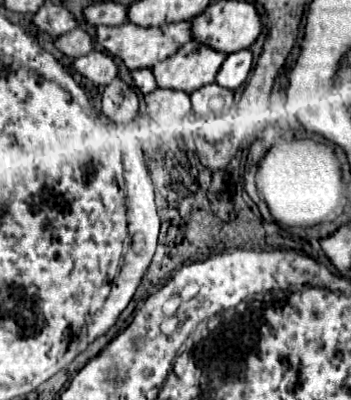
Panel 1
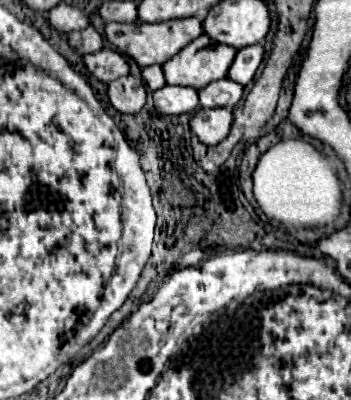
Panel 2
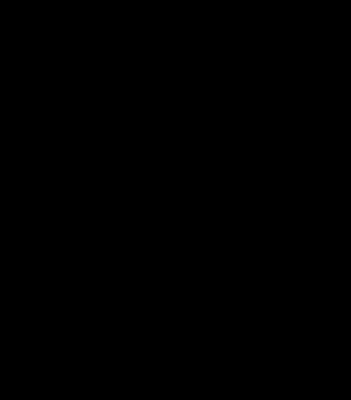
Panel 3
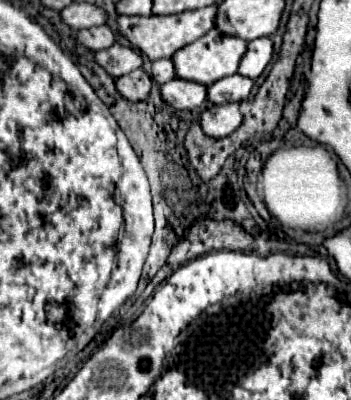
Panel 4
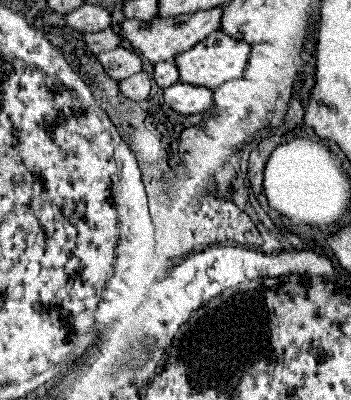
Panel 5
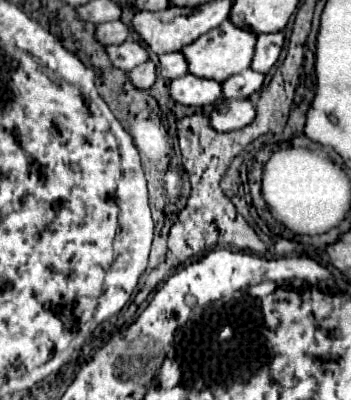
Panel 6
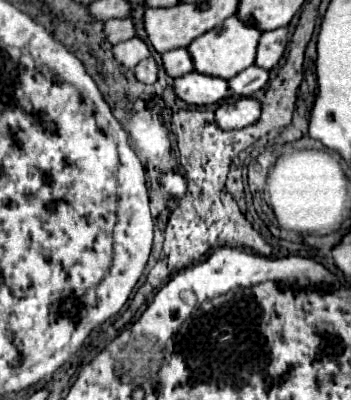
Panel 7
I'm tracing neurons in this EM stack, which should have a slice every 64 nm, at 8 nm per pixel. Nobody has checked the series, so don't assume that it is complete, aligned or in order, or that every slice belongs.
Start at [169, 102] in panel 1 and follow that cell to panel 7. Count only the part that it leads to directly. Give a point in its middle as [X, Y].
[196, 89]

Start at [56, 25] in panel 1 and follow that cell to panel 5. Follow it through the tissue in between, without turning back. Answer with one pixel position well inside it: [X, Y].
[88, 19]

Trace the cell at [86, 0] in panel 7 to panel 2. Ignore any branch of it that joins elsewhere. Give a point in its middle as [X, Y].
[38, 0]

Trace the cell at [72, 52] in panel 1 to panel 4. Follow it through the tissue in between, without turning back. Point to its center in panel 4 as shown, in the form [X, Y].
[97, 39]

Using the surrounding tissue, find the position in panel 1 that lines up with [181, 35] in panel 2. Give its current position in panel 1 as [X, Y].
[175, 36]

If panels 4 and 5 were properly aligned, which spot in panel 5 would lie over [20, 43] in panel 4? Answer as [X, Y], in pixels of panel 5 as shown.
[17, 49]

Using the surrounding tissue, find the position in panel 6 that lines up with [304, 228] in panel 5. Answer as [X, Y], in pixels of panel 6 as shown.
[301, 234]

